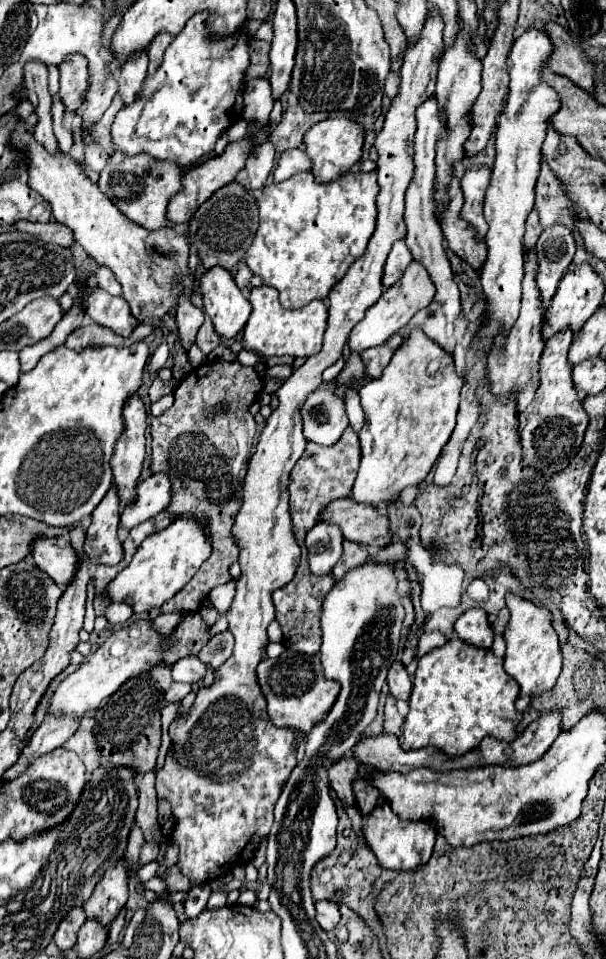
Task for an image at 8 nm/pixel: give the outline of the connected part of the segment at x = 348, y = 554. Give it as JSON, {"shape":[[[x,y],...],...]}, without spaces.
{"shape":[[[345,540],[345,542],[343,542],[343,556],[341,556],[341,560],[335,564],[335,568],[333,568],[333,578],[335,578],[335,582],[343,580],[349,570],[353,570],[353,568],[365,564],[367,558],[369,558],[367,548],[357,546],[357,544]]]}

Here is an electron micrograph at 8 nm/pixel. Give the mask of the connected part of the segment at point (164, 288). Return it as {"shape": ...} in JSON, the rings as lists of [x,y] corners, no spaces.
{"shape":[[[19,122],[19,126],[15,128],[11,142],[17,148],[27,150],[29,186],[51,204],[55,220],[73,230],[75,242],[79,242],[97,264],[113,270],[115,278],[123,286],[123,298],[129,302],[133,316],[139,320],[159,320],[161,316],[165,316],[173,308],[181,284],[187,282],[189,286],[193,286],[193,280],[187,280],[187,238],[171,228],[149,232],[129,222],[129,218],[125,218],[113,206],[113,202],[99,190],[99,186],[77,168],[71,156],[47,154],[45,148],[35,142],[33,134],[23,126],[23,122]]]}

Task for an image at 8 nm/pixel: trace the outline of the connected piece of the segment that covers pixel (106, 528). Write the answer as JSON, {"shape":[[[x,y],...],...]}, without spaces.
{"shape":[[[111,486],[107,498],[103,498],[103,502],[95,508],[93,522],[87,528],[85,552],[93,562],[117,564],[123,558],[123,546],[117,538],[119,512],[119,496],[115,492],[115,486]]]}

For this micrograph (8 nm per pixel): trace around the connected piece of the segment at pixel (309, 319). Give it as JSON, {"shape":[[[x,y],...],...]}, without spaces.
{"shape":[[[271,286],[251,288],[249,302],[253,306],[247,324],[243,326],[243,346],[247,350],[259,352],[267,358],[277,356],[293,356],[293,358],[307,358],[321,350],[323,334],[327,326],[327,306],[323,300],[309,302],[299,310],[285,310],[277,300],[277,290]]]}

